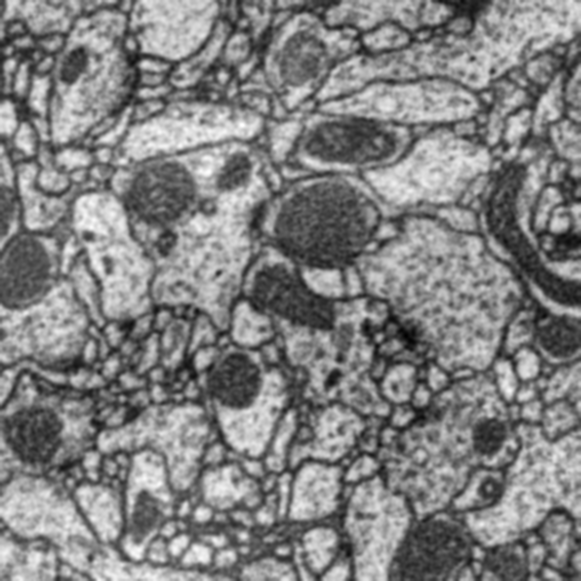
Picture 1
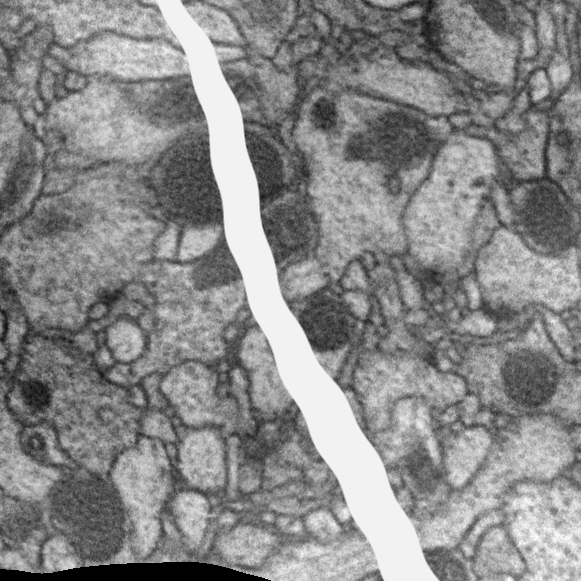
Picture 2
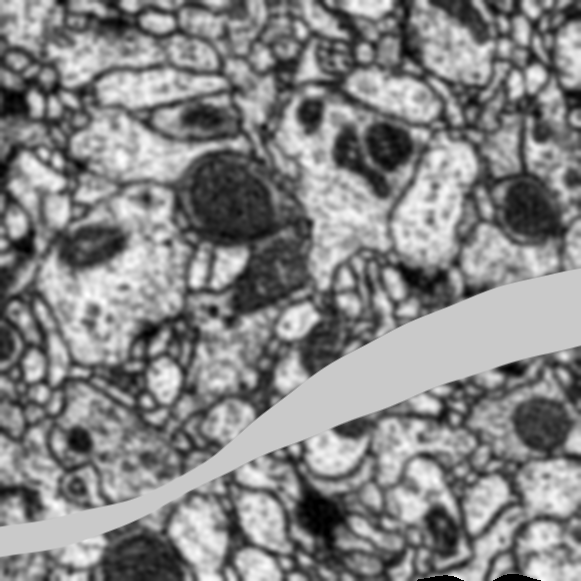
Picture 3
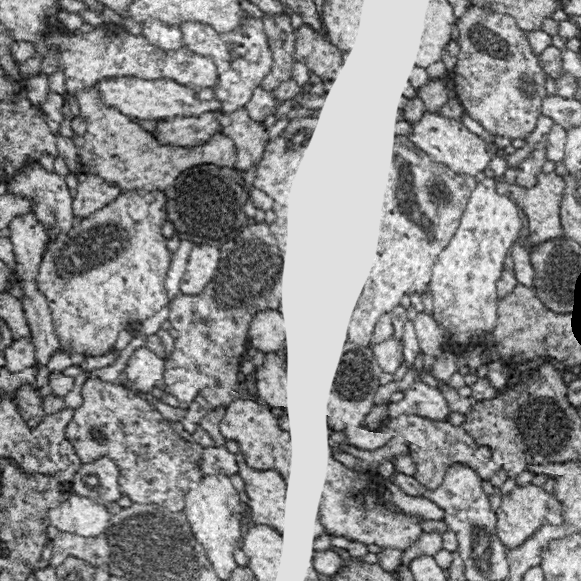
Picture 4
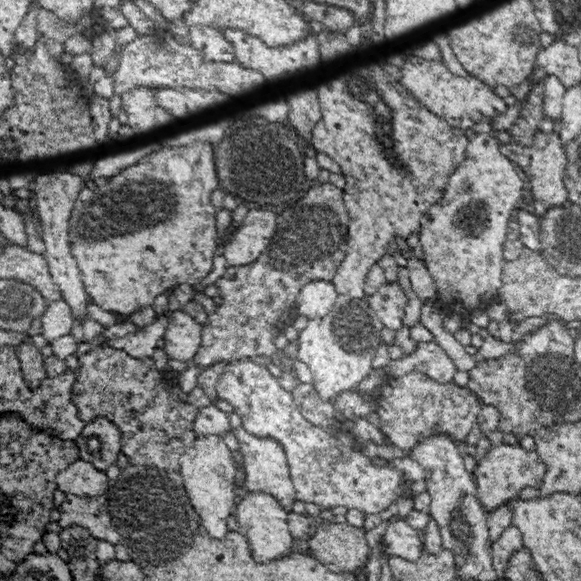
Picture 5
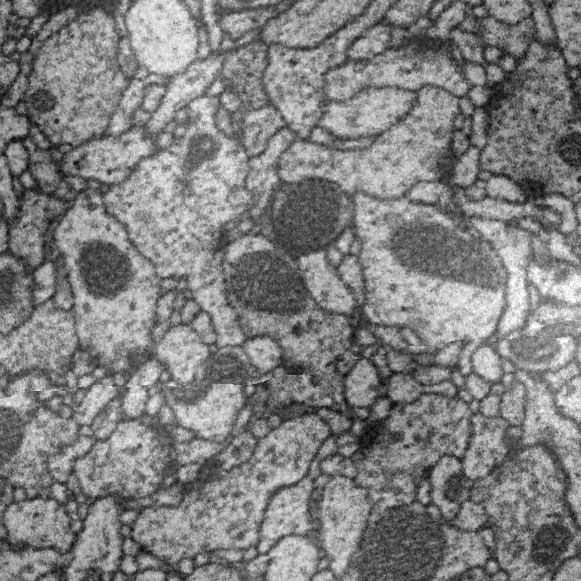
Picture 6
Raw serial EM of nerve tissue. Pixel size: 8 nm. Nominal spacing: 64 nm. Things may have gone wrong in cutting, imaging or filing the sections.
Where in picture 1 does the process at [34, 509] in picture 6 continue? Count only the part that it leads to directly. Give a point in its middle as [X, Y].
[102, 506]

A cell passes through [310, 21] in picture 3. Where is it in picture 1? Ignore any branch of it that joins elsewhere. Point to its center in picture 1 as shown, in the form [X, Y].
[238, 48]

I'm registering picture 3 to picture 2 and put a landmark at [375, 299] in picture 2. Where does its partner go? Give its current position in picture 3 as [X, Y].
[364, 299]

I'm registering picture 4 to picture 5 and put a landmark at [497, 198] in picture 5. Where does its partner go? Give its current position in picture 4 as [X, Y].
[497, 237]

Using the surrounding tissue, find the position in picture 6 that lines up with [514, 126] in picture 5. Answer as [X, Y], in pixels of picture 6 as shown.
[58, 180]

